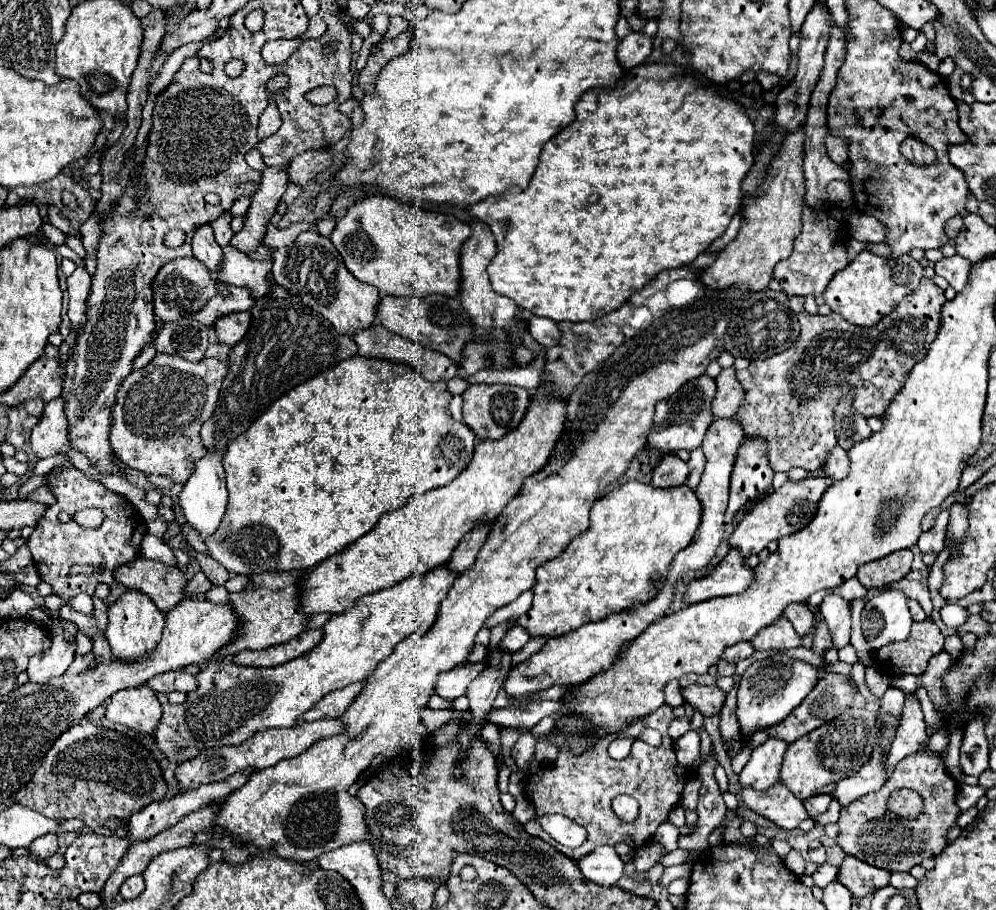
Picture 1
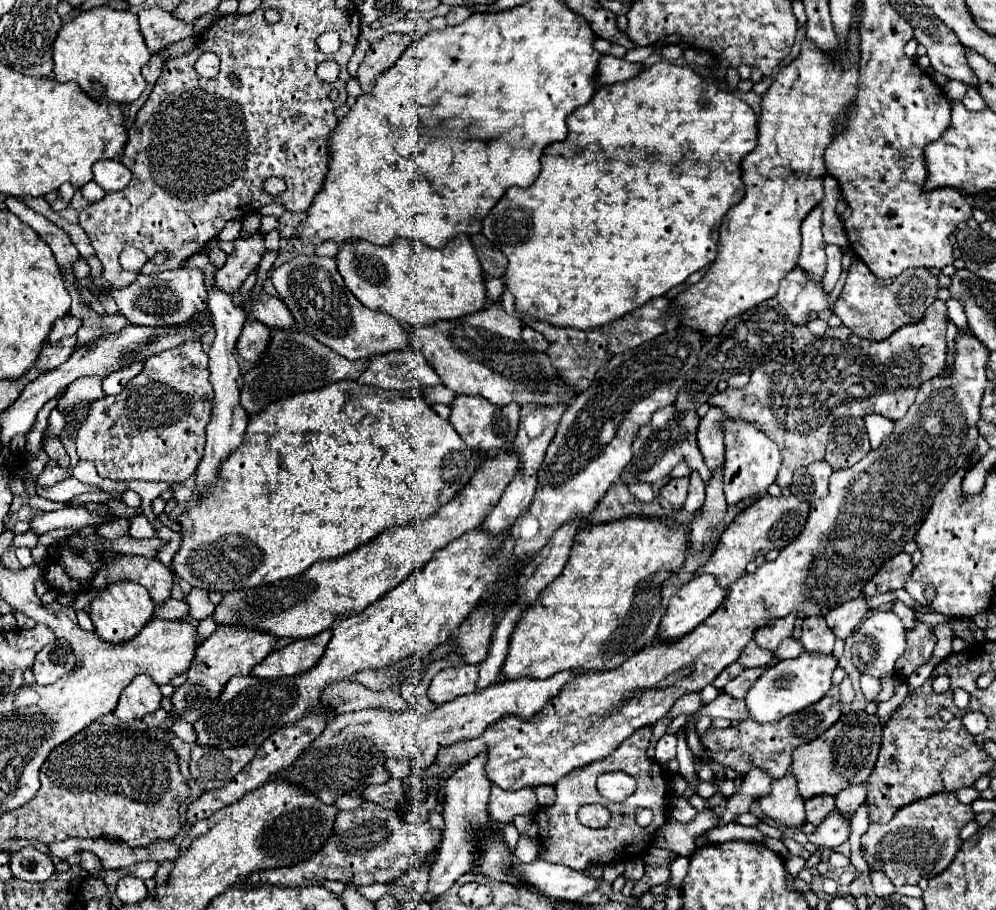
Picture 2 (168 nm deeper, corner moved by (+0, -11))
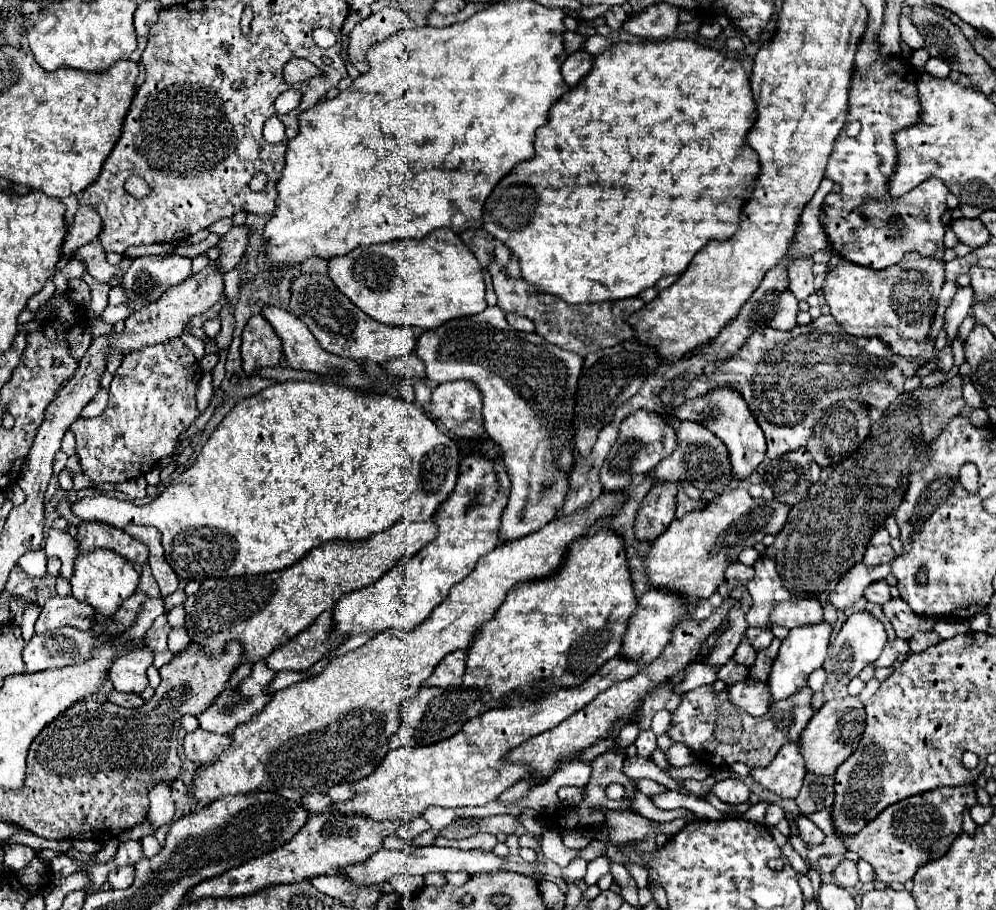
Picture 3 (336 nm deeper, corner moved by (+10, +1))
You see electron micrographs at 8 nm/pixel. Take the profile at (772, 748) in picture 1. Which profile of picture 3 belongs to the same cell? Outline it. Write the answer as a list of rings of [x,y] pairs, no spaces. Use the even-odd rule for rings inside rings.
[[[724,779],[722,783],[716,783],[714,789],[716,797],[728,805],[740,805],[746,803],[750,797],[750,789],[740,779]]]

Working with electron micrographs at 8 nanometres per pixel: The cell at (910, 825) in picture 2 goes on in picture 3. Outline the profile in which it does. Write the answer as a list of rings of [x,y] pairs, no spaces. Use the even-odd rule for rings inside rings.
[[[972,785],[938,787],[920,795],[912,795],[884,809],[858,835],[846,841],[846,849],[868,861],[874,867],[878,881],[906,883],[922,865],[946,855],[954,839],[962,833],[964,809],[974,805],[976,789]]]

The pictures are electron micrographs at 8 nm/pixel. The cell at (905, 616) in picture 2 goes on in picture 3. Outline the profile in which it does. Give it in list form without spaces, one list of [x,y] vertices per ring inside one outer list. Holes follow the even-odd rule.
[[[882,579],[882,581],[872,583],[870,587],[866,587],[864,597],[866,597],[868,601],[872,601],[872,603],[884,605],[886,601],[890,601],[890,597],[892,597],[892,595],[890,595],[890,587],[888,587],[888,583]]]

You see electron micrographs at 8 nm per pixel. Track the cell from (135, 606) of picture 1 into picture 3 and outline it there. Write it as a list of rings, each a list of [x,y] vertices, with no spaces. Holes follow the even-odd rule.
[[[98,549],[98,551],[82,553],[76,557],[74,575],[70,577],[70,585],[72,585],[72,595],[78,601],[92,605],[98,615],[110,617],[120,607],[120,603],[136,591],[138,579],[140,579],[138,569],[126,557],[110,549]]]

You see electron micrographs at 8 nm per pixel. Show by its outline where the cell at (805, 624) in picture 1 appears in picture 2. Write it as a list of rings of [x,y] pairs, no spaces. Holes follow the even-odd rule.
[[[788,637],[788,639],[784,639],[780,645],[778,645],[778,649],[776,649],[776,657],[778,659],[794,659],[794,657],[798,657],[798,655],[802,655],[804,653],[804,645],[800,643],[800,639],[794,639],[794,637]]]

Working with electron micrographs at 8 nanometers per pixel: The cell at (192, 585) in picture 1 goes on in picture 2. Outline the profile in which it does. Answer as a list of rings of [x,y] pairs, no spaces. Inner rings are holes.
[[[168,599],[164,605],[158,605],[156,611],[154,611],[154,617],[160,617],[160,619],[182,619],[190,613],[190,607],[188,603],[182,599]]]

